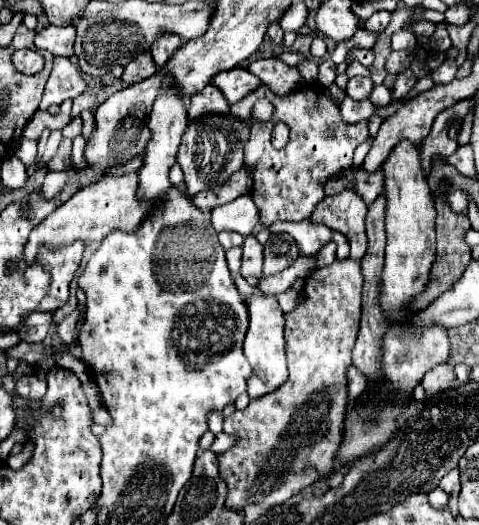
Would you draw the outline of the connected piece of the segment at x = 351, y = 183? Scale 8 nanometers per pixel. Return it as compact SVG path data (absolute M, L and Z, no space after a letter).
M347 169L341 171L337 177L331 177L323 185L325 195L339 195L345 189L355 191L371 205L383 193L383 175L381 169L375 173L367 173L365 169Z

